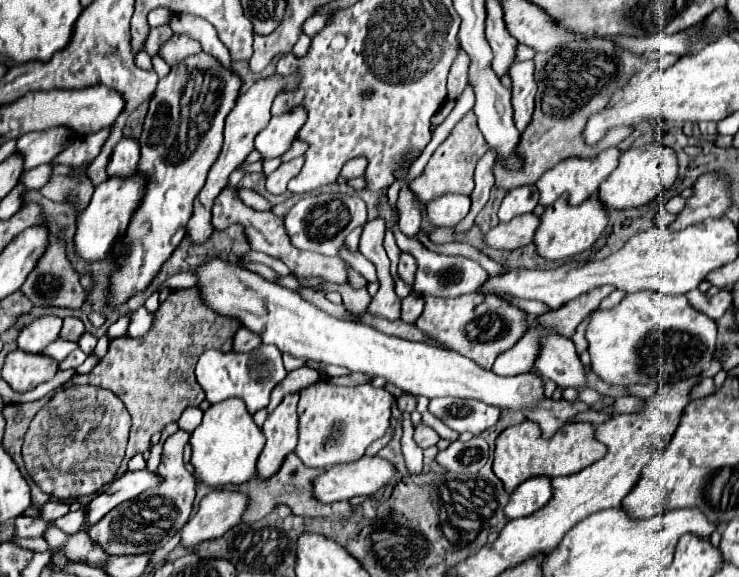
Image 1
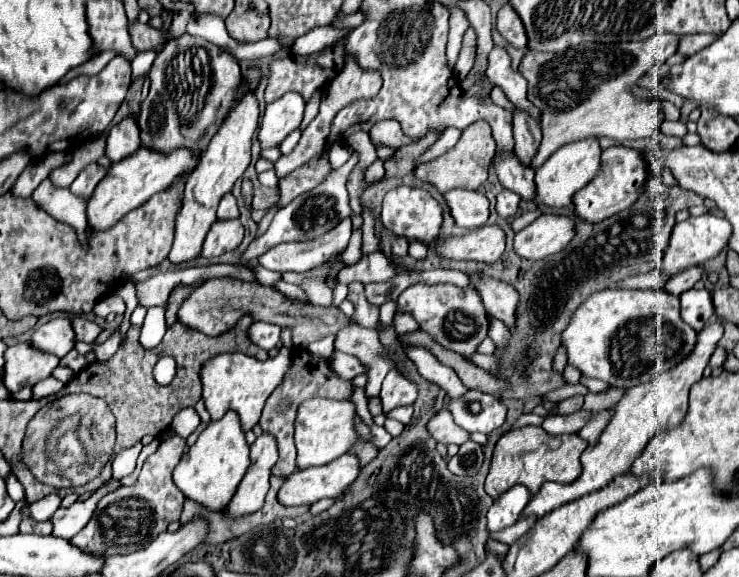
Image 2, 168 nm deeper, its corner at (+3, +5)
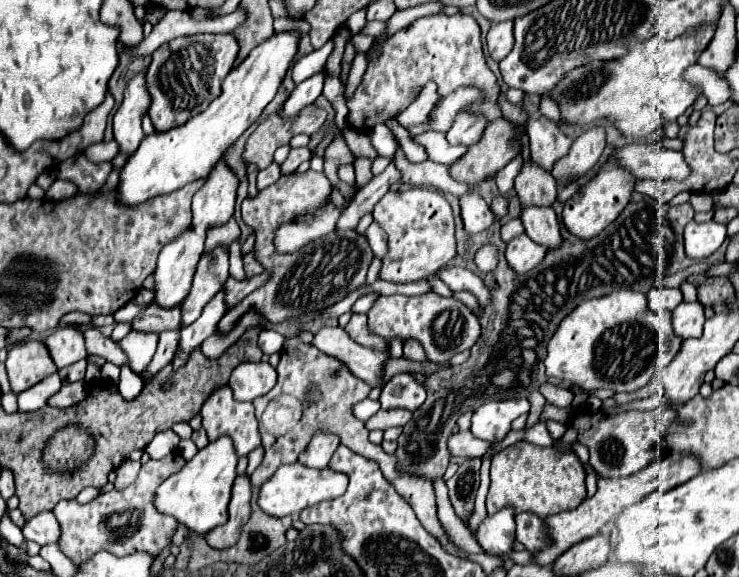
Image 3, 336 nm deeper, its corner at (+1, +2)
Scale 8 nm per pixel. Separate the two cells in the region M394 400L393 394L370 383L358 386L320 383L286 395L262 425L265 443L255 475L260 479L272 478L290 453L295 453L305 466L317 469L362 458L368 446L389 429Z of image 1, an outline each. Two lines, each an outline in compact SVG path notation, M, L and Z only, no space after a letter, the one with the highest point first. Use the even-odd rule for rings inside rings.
M328 383L308 385L307 388L299 391L297 404L298 442L295 454L305 466L317 469L325 469L362 458L365 456L368 446L378 438L382 438L386 429L389 429L390 409L394 400L393 394L385 389L377 389L370 383L358 386L331 385Z
M299 393L286 395L279 406L266 417L261 428L265 443L257 460L257 478L272 478L278 473L279 467L282 467L287 454L295 453L298 442L298 401Z

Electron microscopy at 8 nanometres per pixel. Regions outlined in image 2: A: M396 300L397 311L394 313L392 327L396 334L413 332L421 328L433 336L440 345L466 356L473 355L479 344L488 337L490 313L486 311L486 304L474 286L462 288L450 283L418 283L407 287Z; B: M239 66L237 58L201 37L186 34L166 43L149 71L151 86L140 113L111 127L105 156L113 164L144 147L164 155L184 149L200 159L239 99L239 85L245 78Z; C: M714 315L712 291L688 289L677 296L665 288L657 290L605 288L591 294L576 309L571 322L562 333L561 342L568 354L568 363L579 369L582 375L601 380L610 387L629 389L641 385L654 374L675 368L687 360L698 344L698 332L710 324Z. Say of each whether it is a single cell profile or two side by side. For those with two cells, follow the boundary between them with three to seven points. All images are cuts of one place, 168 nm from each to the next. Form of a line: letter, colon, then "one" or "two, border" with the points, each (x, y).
A: two, border (397, 311), (407, 311), (419, 327)
B: two, border (137, 117), (139, 132), (141, 146)
C: two, border (680, 296), (680, 316), (697, 332)

